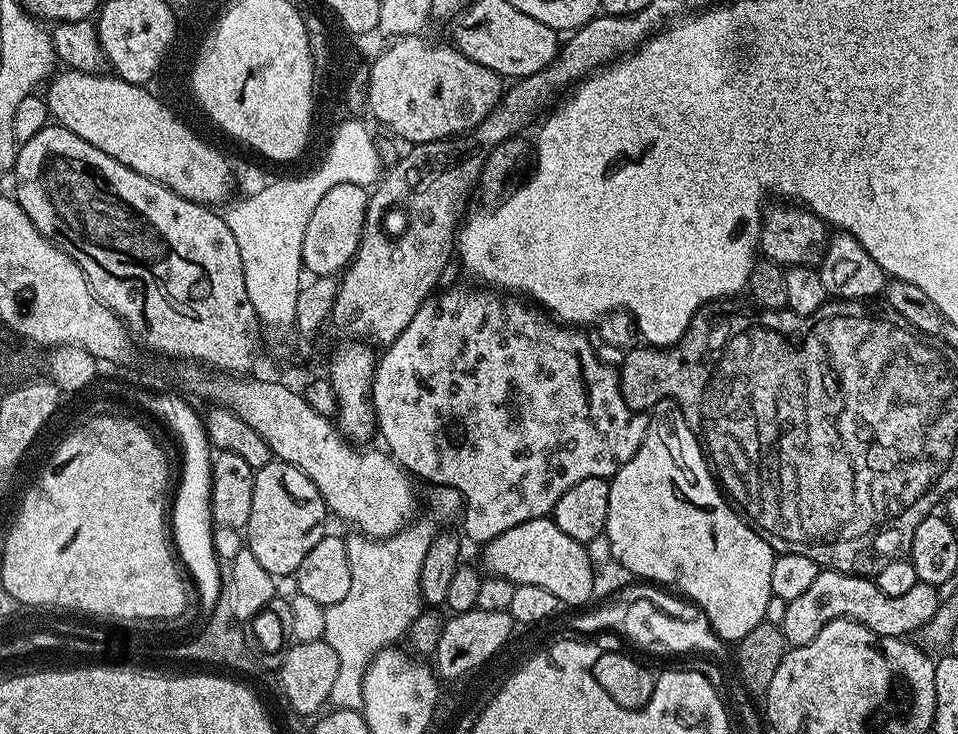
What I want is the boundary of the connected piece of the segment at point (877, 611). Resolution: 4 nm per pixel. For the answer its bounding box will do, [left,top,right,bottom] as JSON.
[782,570,942,647]

